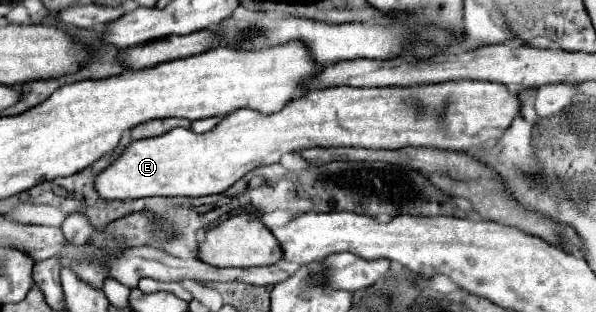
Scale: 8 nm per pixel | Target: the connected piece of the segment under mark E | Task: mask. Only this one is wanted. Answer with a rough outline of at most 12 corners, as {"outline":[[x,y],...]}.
{"outline":[[501,83],[311,89],[129,143],[105,199],[203,197],[311,147],[491,145]]}

